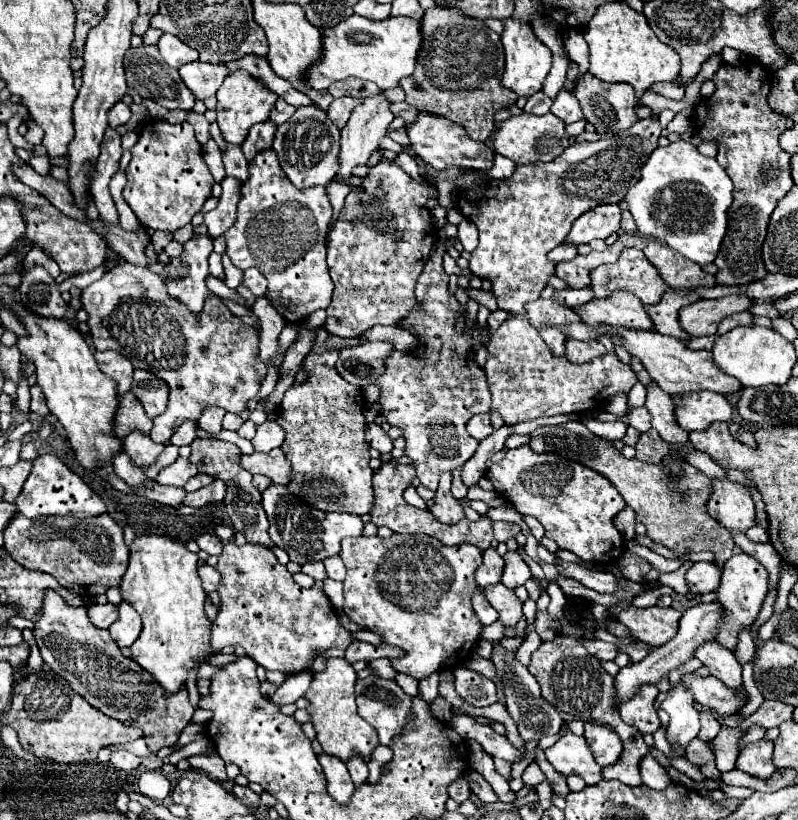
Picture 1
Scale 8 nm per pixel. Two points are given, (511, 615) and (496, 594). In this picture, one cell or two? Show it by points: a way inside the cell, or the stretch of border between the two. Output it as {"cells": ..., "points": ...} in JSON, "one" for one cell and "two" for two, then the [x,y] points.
{"cells":"one","points":[[509,602]]}

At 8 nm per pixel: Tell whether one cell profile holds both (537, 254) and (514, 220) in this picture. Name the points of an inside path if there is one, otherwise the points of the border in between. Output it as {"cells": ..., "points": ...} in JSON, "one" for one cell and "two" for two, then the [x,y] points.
{"cells":"one","points":[[522,247],[520,239]]}

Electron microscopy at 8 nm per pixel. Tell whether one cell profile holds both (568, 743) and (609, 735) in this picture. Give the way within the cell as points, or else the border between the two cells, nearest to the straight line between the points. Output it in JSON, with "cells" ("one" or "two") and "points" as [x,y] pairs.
{"cells":"two","points":[[584,736],[587,740],[588,746],[591,748],[591,751],[593,752],[593,757],[595,758],[595,761],[602,768]]}

